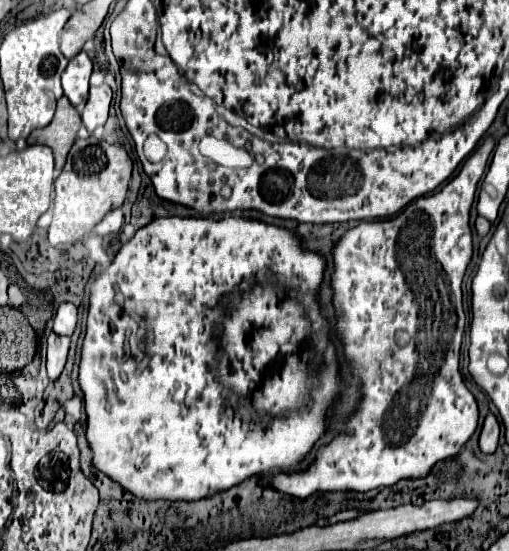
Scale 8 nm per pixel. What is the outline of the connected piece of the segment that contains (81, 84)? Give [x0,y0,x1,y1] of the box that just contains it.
[61,52,93,108]

